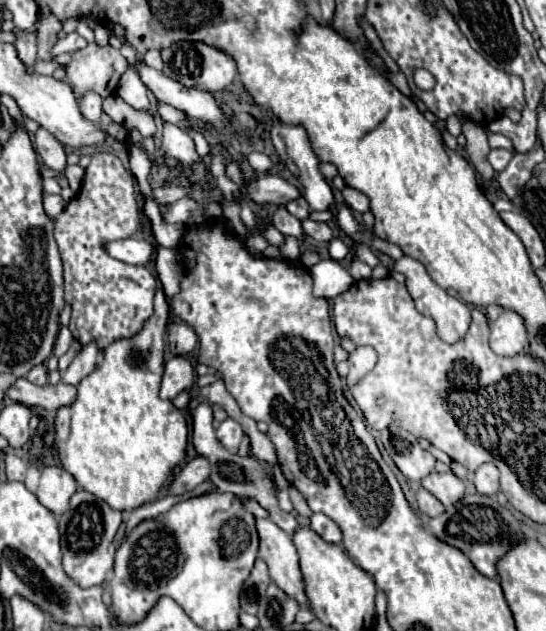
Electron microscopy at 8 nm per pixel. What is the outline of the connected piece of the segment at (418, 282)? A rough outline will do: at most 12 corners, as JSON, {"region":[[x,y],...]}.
{"region":[[408,255],[392,265],[406,275],[416,309],[438,337],[458,343],[470,329],[468,305],[438,287]]}

